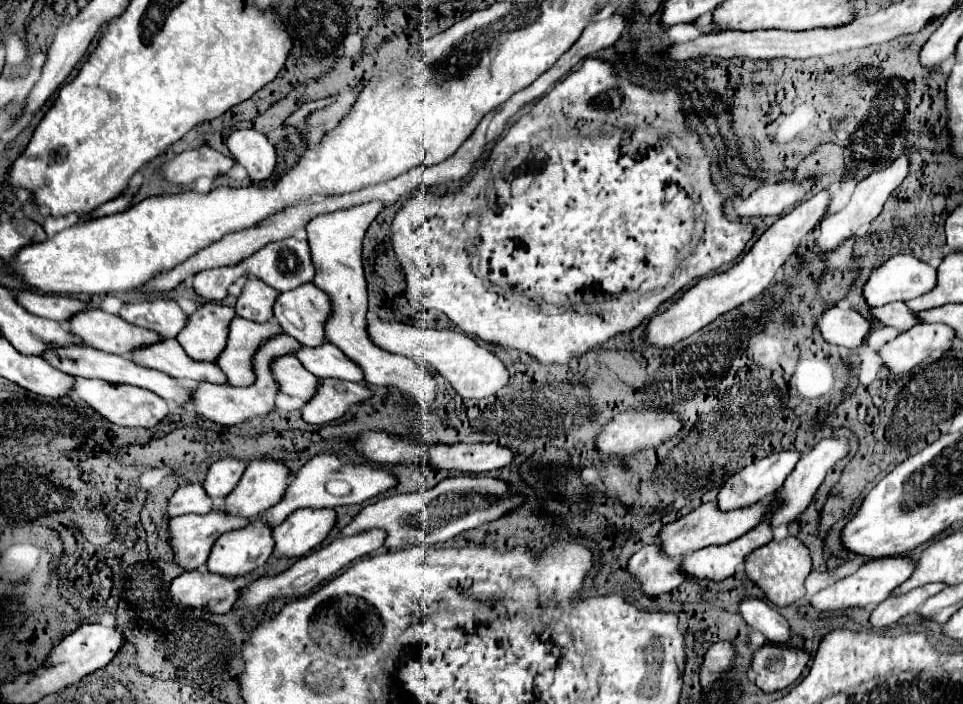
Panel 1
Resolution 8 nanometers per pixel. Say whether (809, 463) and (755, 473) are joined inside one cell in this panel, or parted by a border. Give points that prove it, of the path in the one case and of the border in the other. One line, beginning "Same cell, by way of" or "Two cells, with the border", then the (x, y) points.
Two cells, with the border (776, 496), (778, 490), (784, 485), (786, 478), (796, 468), (802, 453)

